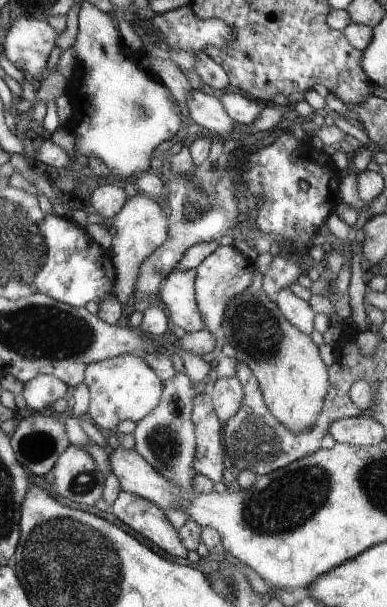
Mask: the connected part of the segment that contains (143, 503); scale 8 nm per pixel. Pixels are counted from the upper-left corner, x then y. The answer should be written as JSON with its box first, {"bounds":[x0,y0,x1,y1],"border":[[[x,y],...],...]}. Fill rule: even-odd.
{"bounds":[109,491,188,558],"border":[[[121,491],[109,512],[122,524],[132,527],[153,541],[158,548],[176,558],[187,558],[188,548],[181,542],[181,534],[166,518],[165,512],[148,499],[128,491]]]}

